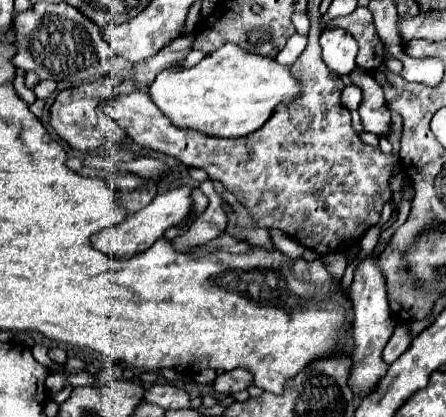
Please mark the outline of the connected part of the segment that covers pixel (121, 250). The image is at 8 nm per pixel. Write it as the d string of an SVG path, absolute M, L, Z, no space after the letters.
M179 185L175 189L159 193L149 203L149 207L145 207L137 213L131 213L119 225L109 227L109 229L93 235L93 247L111 255L111 257L121 257L121 259L131 257L135 253L141 253L141 251L149 249L159 237L163 237L169 227L175 227L181 221L185 221L189 217L189 207L191 205L193 205L193 187L189 187L189 185Z

